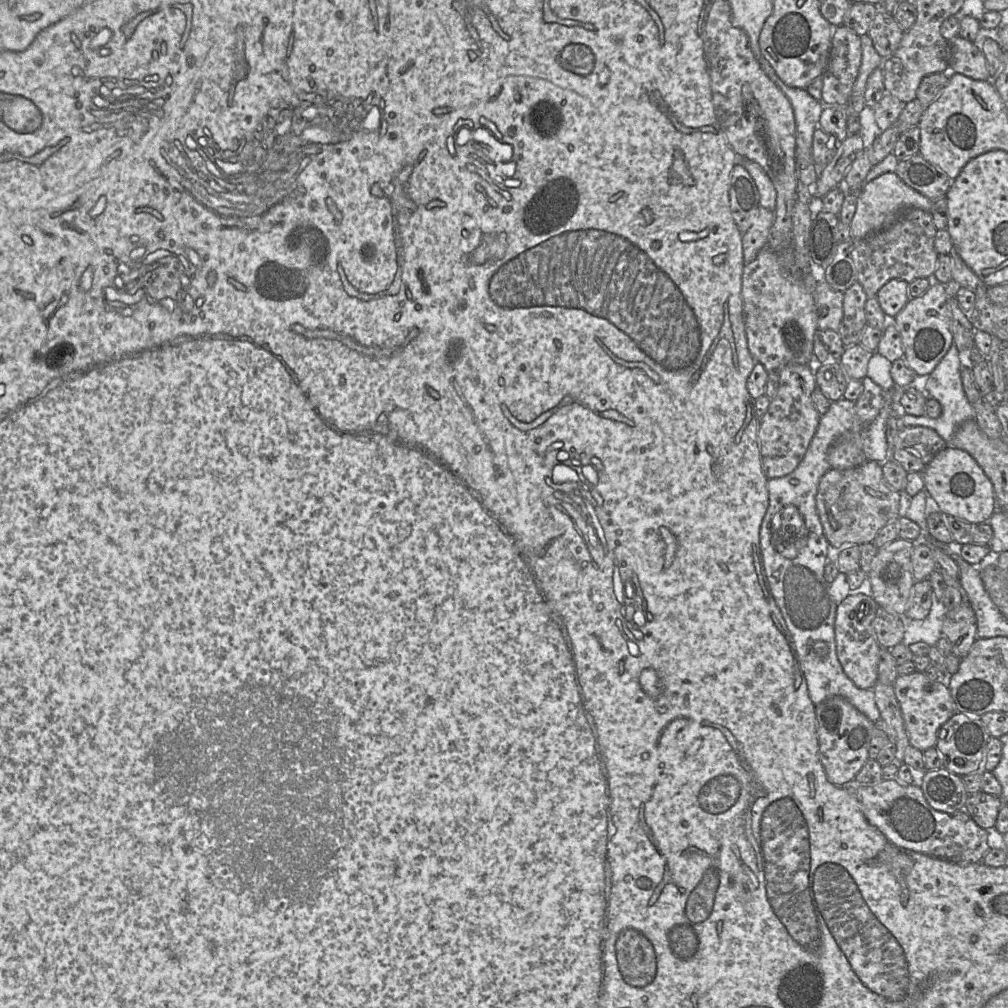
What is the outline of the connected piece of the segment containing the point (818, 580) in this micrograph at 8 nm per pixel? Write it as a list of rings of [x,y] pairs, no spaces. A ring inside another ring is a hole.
[[[845,398],[831,401],[827,412],[821,415],[817,430],[798,466],[783,477],[768,479],[769,505],[760,527],[760,548],[766,583],[784,618],[811,701],[816,705],[829,697],[841,696],[875,723],[880,720],[880,714],[873,690],[858,688],[847,677],[837,658],[834,632],[837,604],[829,595],[829,584],[824,579],[824,568],[830,558],[830,545],[816,508],[819,481],[831,468],[827,459],[828,450],[840,435],[852,427],[854,416],[854,401]]]

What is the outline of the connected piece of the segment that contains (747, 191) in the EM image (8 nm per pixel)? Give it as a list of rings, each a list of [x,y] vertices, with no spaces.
[[[741,162],[736,163],[731,171],[729,197],[733,220],[743,235],[757,215],[760,196],[753,178]]]

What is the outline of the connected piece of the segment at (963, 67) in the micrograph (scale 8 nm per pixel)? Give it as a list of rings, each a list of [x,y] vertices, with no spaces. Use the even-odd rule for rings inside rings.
[[[957,36],[950,43],[950,72],[956,72],[975,80],[991,81],[983,52],[973,43]]]

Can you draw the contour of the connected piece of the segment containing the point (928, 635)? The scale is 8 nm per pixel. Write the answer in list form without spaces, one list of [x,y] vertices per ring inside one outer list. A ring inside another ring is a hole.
[[[933,592],[933,604],[928,616],[922,620],[915,620],[902,616],[904,636],[902,643],[909,646],[916,642],[925,642],[929,646],[936,645],[937,641],[944,636],[942,633],[943,623],[946,617],[946,608],[942,601],[935,598]]]

